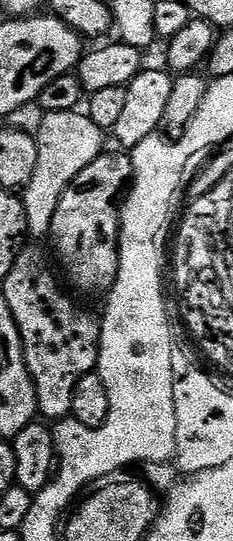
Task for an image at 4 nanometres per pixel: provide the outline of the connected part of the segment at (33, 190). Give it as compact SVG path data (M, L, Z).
M65 111L64 113L44 113L38 131L36 130L37 167L32 181L22 192L25 205L27 234L33 238L44 238L49 234L54 212L59 199L71 181L98 158L104 151L105 132L81 112Z

